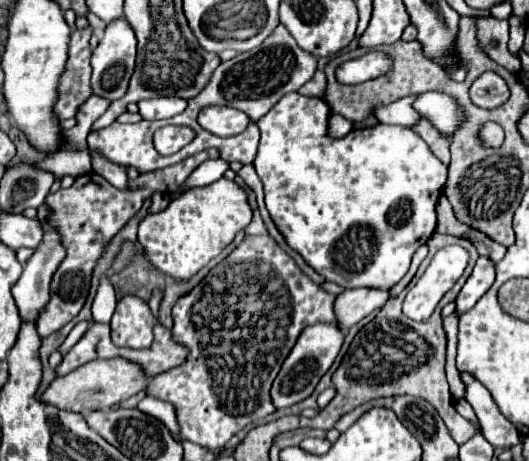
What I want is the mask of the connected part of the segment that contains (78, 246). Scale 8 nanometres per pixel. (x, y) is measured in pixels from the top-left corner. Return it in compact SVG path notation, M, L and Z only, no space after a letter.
M206 149L198 155L192 155L184 161L180 161L178 165L140 175L130 185L130 189L134 189L134 191L120 191L120 189L112 187L98 173L86 173L86 175L80 175L72 187L60 189L46 197L46 205L50 207L50 215L46 217L46 221L54 229L58 229L58 233L62 237L62 245L66 249L66 257L52 277L50 301L42 309L38 323L36 323L40 337L46 337L46 335L58 331L60 327L64 327L70 319L74 319L78 315L78 311L82 309L86 295L88 295L90 275L96 265L96 259L100 257L100 253L102 253L104 245L110 241L110 237L116 235L124 227L124 223L142 207L144 199L148 199L154 191L160 191L160 193L178 191L200 163L204 163L208 159L216 159L216 157L218 157L216 149Z

